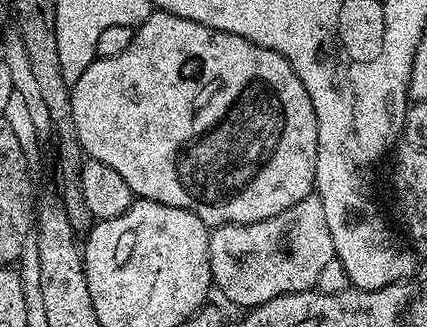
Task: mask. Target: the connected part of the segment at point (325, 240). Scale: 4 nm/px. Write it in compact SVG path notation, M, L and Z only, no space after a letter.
M316 195L300 199L272 219L210 229L210 276L217 292L219 289L234 305L257 307L280 295L313 290L320 271L332 260L332 235L324 220L324 203Z

